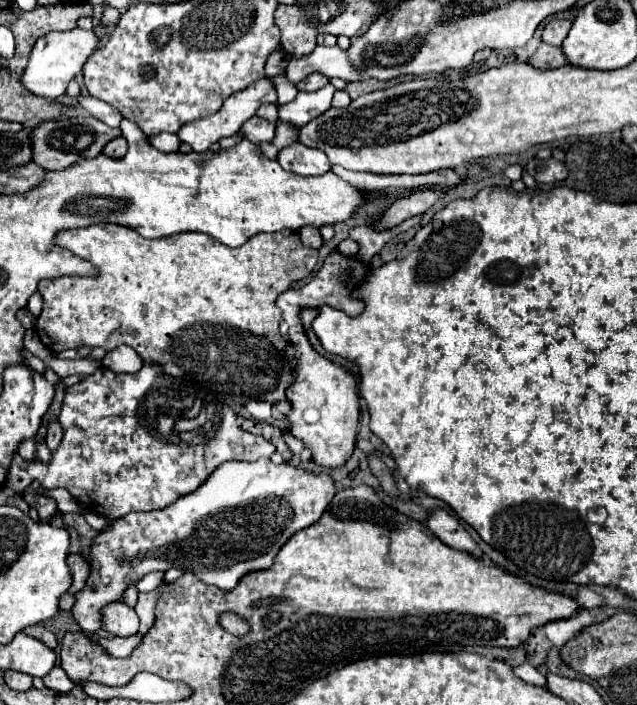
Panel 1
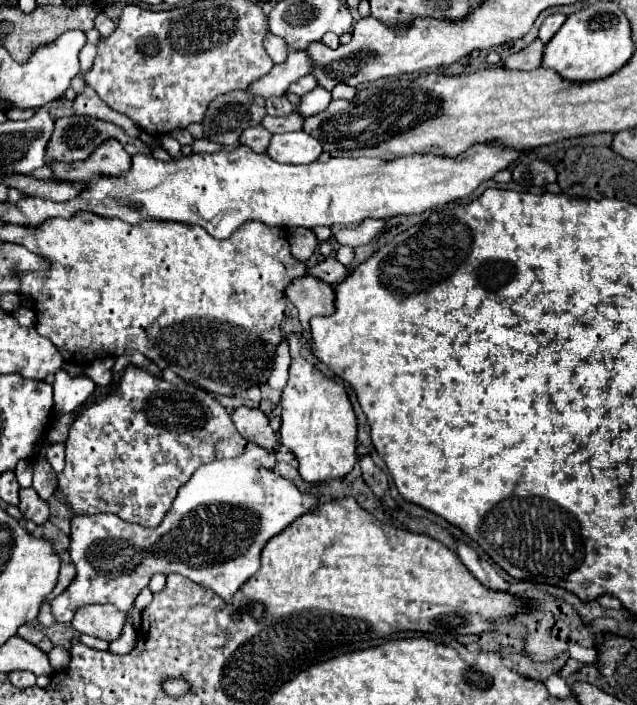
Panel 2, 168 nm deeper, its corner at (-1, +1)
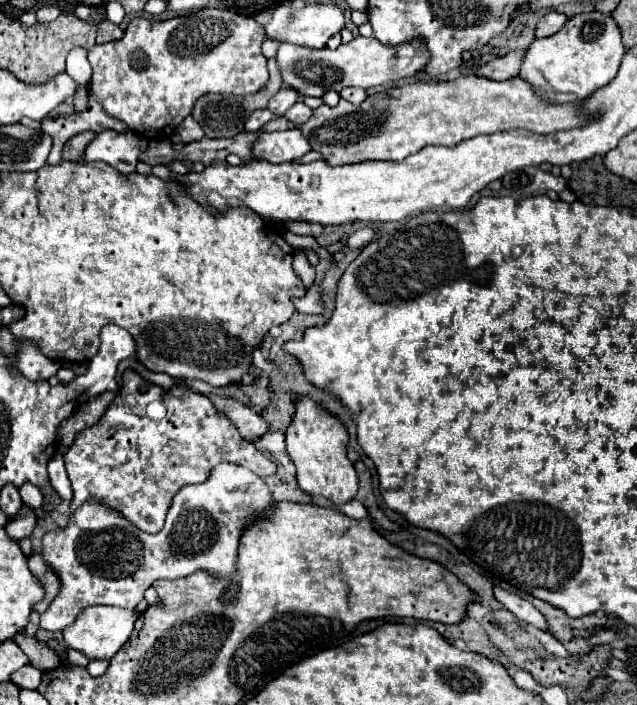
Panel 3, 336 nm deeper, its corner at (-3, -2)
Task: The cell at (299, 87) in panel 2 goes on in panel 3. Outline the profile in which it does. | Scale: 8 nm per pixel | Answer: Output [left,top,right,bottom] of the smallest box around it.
[268,87,300,115]

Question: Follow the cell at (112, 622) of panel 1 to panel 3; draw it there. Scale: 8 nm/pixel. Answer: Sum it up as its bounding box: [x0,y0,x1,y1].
[62,605,138,659]

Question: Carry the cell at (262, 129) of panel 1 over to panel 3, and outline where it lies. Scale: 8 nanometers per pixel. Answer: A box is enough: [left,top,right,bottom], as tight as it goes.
[286,101,312,127]

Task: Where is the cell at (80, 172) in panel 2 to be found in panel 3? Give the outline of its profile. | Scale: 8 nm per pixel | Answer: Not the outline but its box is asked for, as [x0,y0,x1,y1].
[84,131,146,173]

